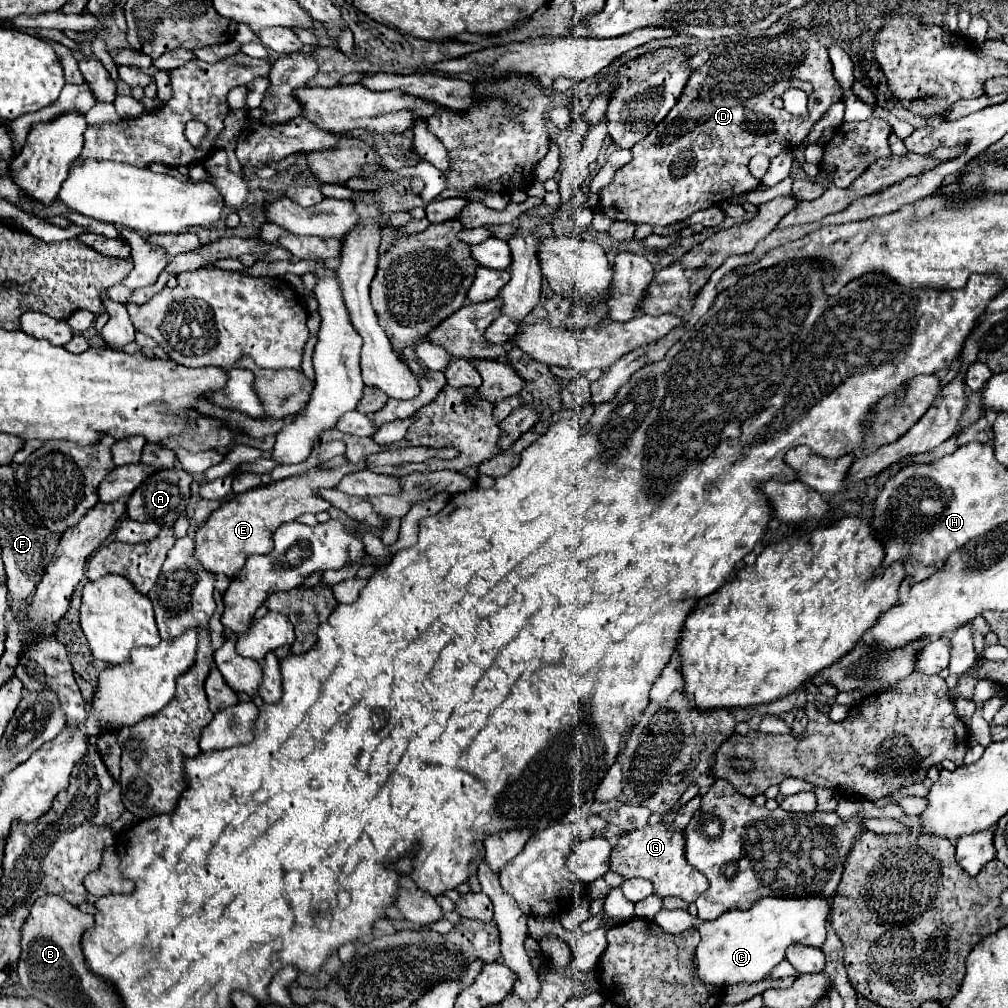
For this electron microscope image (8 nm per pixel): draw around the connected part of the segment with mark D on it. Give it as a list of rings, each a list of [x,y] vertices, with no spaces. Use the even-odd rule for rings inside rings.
[[[792,29],[776,37],[722,41],[710,47],[710,59],[690,75],[676,107],[648,133],[646,139],[632,147],[632,161],[600,191],[602,211],[614,221],[674,225],[700,209],[708,209],[734,195],[750,193],[760,185],[760,181],[748,171],[750,159],[754,155],[766,155],[772,159],[784,151],[800,147],[812,125],[838,99],[842,99],[842,87],[834,79],[828,49],[820,45],[808,29]],[[792,79],[808,81],[814,87],[808,97],[808,115],[804,119],[794,119],[786,109],[772,105],[776,97],[792,87]]]

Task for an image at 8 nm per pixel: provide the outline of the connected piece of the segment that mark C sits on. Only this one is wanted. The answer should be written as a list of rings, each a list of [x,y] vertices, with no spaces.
[[[764,897],[748,911],[726,911],[714,921],[702,921],[682,909],[662,908],[652,922],[665,932],[677,935],[687,929],[700,927],[700,943],[694,953],[694,975],[712,987],[730,987],[738,983],[762,981],[770,971],[782,961],[788,945],[802,943],[810,947],[822,947],[826,941],[826,913],[828,899],[808,897],[808,899],[774,899]]]

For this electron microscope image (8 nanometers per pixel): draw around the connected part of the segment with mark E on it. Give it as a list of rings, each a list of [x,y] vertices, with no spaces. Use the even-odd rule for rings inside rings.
[[[350,463],[338,469],[308,471],[306,475],[288,477],[264,487],[250,489],[242,495],[234,495],[220,509],[216,509],[204,525],[198,527],[194,537],[194,559],[198,559],[208,573],[224,573],[228,579],[234,579],[240,573],[246,557],[272,551],[272,535],[282,523],[294,521],[304,513],[326,511],[330,507],[328,501],[316,495],[318,489],[334,487],[346,473],[358,469],[364,469],[364,463]]]

